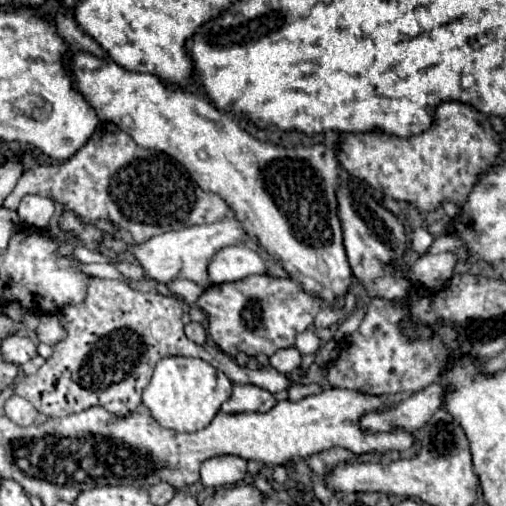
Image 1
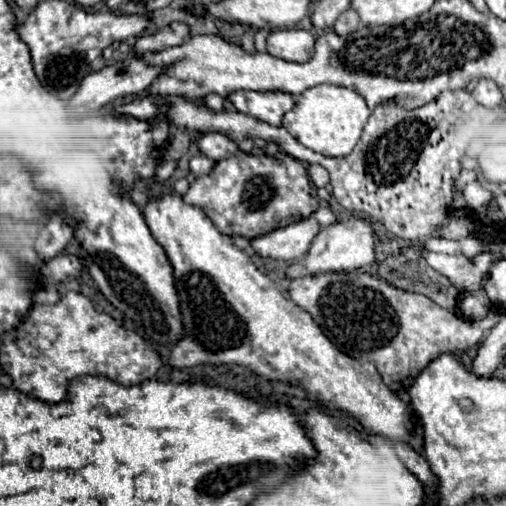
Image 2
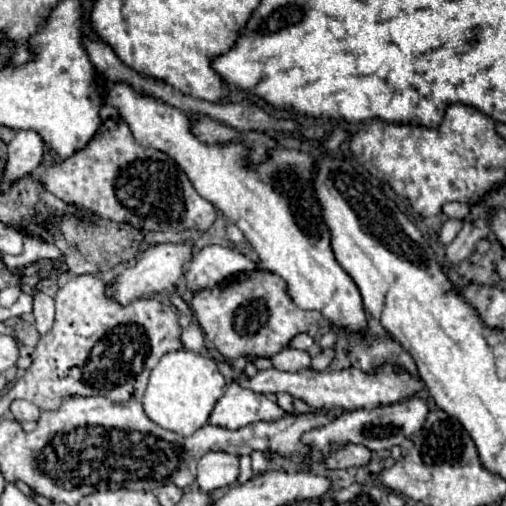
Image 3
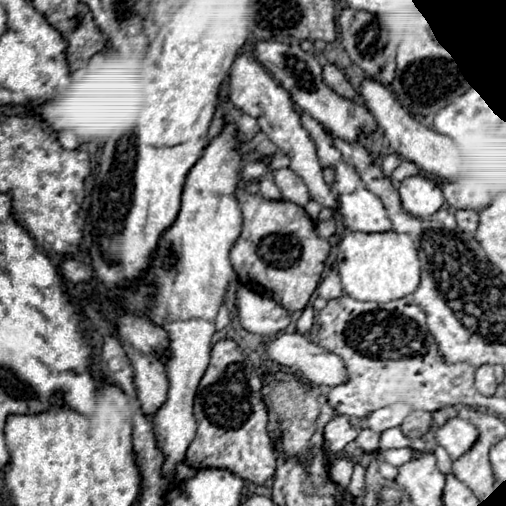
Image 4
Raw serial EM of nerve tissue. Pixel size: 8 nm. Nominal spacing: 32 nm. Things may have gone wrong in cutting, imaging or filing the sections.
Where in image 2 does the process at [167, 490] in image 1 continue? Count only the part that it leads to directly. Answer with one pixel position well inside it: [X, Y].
[344, 25]

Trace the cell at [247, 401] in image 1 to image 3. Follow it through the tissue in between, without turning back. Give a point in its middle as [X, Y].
[239, 407]

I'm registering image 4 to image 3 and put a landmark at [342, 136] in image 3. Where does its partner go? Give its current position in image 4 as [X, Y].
[75, 267]

